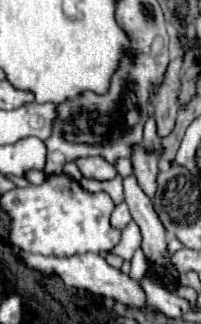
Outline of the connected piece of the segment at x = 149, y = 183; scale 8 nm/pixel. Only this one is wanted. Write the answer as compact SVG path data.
M133 145L131 149L133 175L149 197L153 197L153 191L157 189L157 159L159 157L153 151L147 151L143 145Z

